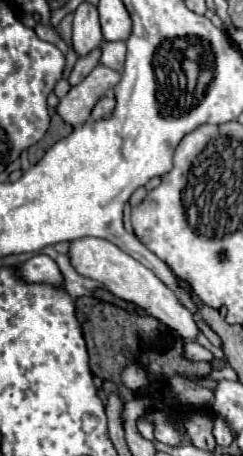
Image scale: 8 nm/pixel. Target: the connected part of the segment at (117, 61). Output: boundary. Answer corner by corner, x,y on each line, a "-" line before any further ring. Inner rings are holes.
105,41
103,43
103,55
101,55
101,63
105,67
111,67
115,71
121,71
123,69
123,61
125,61
125,43
123,41
115,41
115,43
109,43

